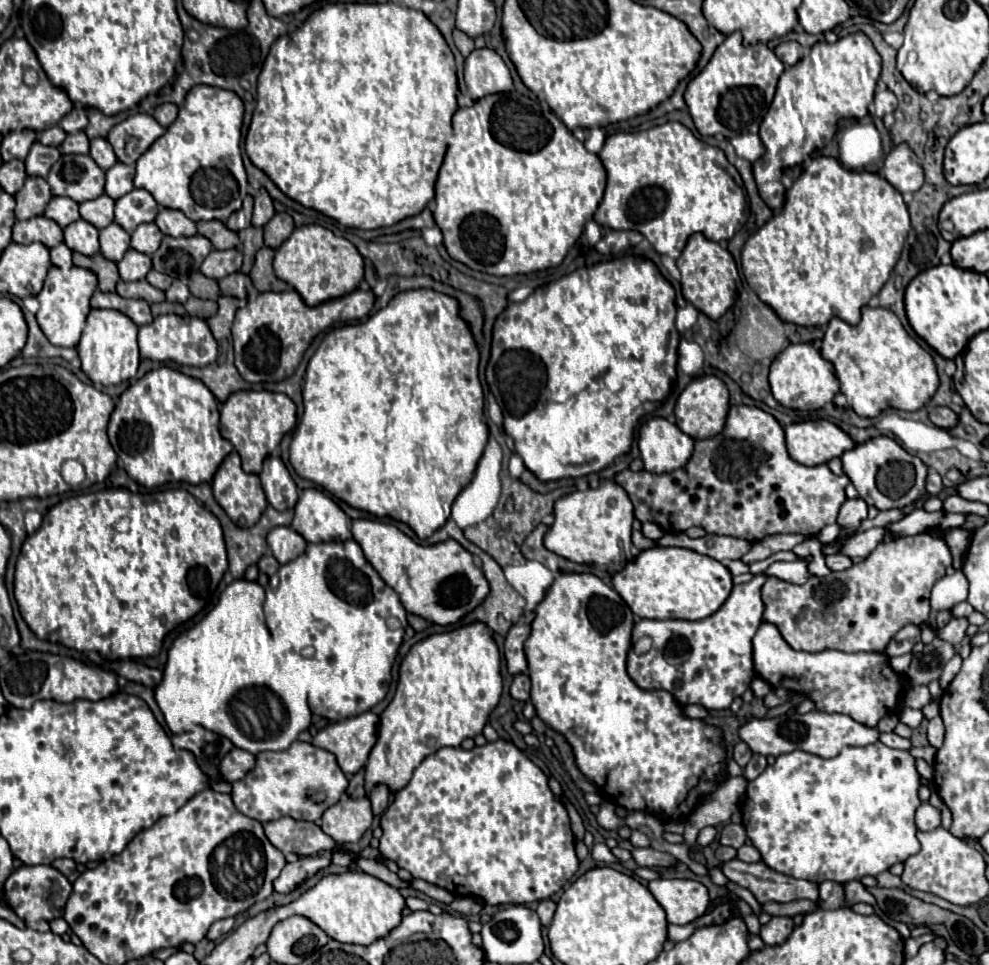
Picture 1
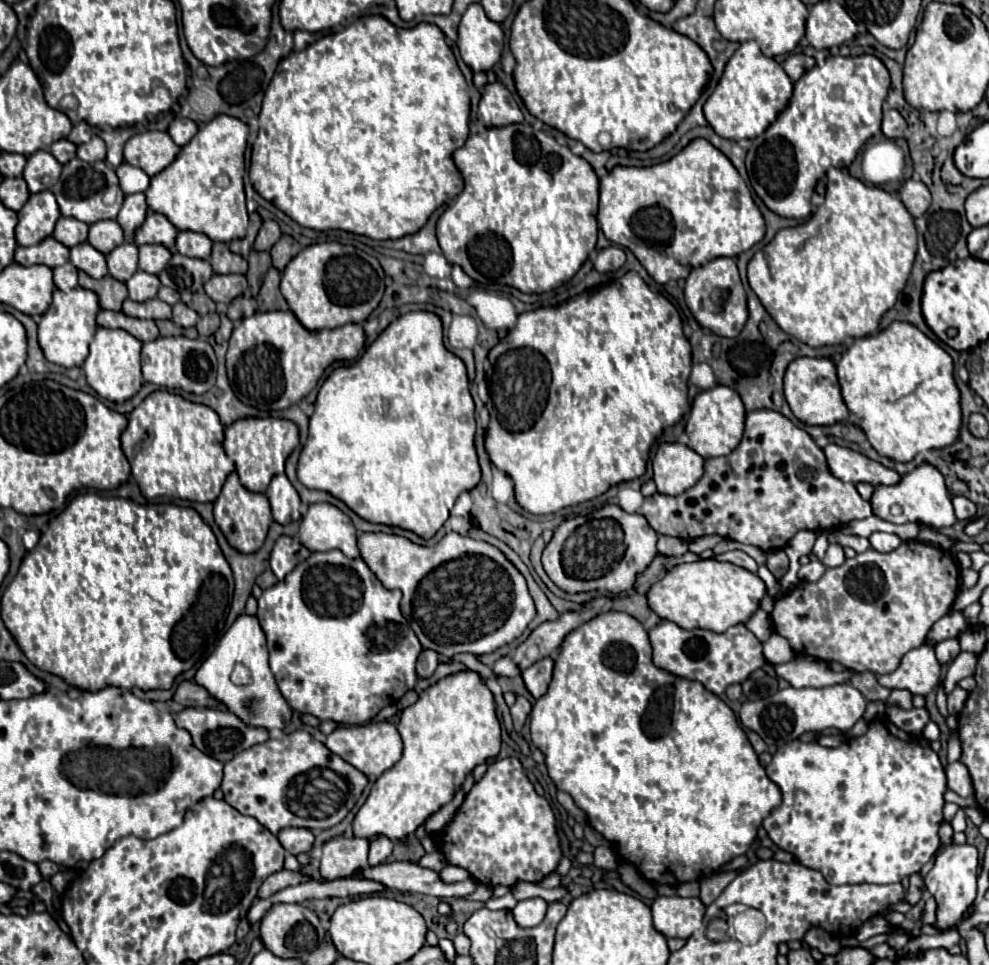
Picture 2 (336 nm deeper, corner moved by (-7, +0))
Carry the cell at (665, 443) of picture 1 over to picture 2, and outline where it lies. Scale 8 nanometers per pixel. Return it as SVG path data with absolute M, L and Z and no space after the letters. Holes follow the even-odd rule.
M660 444L652 460L654 482L660 494L676 496L692 488L702 478L704 458L684 444Z

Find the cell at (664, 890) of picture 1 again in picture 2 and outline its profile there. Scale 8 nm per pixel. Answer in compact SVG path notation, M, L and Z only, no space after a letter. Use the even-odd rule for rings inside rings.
M658 896L652 902L654 928L666 938L690 938L702 926L704 912L700 898Z

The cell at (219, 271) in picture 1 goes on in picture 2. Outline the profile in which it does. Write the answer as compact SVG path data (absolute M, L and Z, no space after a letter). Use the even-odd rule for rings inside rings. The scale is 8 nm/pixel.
M214 274L206 284L204 290L206 294L214 300L214 302L222 302L222 304L230 304L236 296L242 296L248 288L246 276L242 274Z

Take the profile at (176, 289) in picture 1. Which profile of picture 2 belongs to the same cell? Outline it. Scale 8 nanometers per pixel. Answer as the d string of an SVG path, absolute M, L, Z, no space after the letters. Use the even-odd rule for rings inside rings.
M178 302L178 304L174 304L172 306L172 322L174 324L178 324L178 326L182 326L182 328L192 328L196 322L198 322L198 314L192 310L192 308L188 308L184 302Z

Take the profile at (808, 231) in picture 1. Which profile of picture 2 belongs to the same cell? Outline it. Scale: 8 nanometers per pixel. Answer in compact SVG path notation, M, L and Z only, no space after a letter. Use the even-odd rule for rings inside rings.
M832 168L828 172L826 202L808 222L780 230L768 246L754 254L748 264L748 282L766 312L786 334L812 348L834 346L846 338L864 338L878 330L880 318L896 304L898 294L904 290L914 258L916 226L902 200L896 194L852 178L846 170Z

